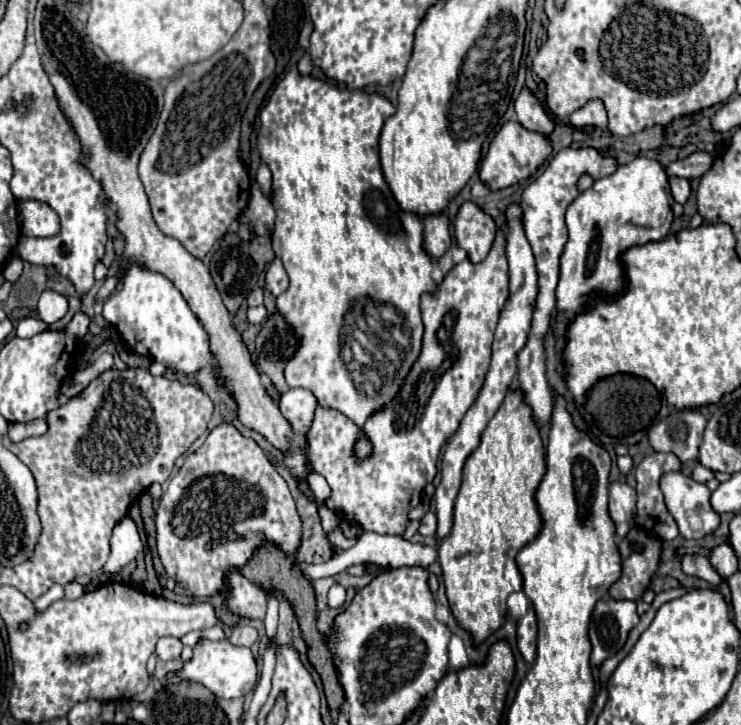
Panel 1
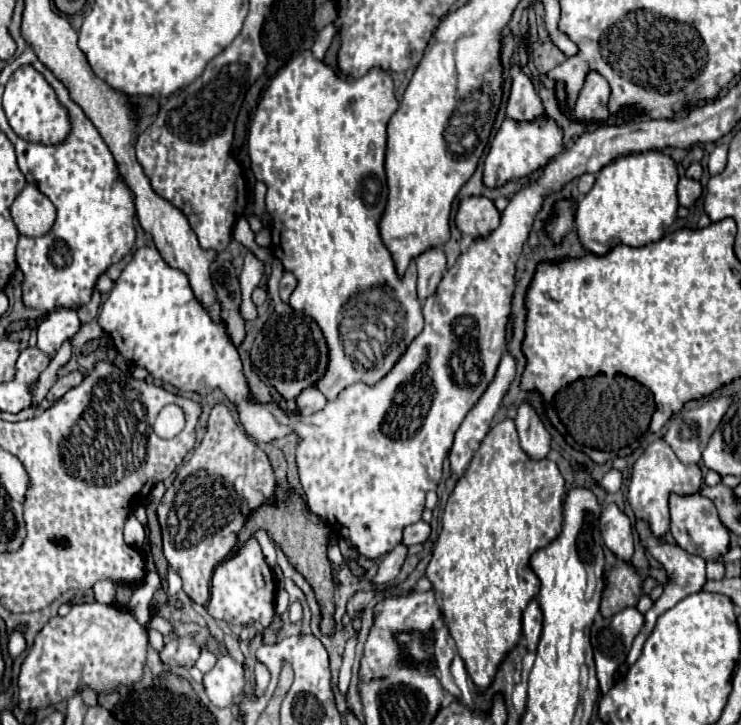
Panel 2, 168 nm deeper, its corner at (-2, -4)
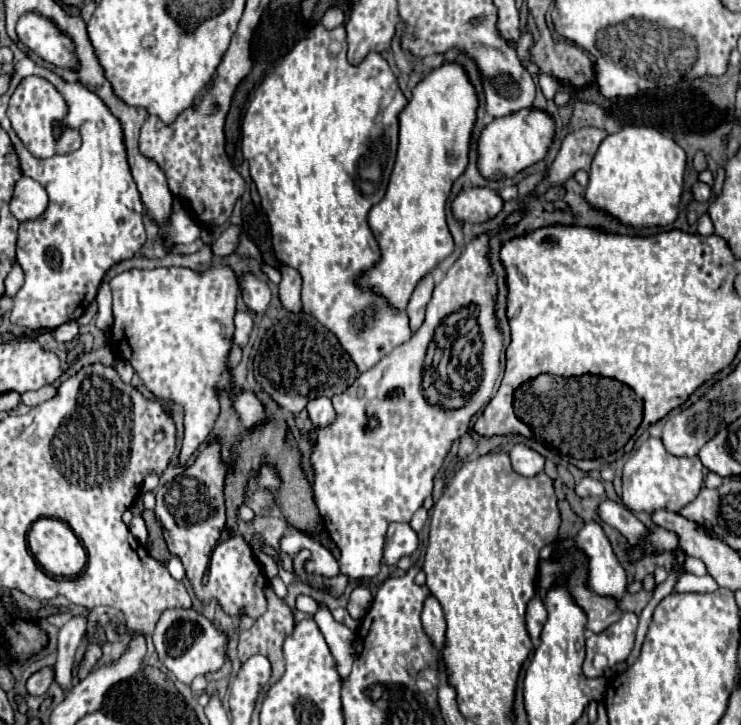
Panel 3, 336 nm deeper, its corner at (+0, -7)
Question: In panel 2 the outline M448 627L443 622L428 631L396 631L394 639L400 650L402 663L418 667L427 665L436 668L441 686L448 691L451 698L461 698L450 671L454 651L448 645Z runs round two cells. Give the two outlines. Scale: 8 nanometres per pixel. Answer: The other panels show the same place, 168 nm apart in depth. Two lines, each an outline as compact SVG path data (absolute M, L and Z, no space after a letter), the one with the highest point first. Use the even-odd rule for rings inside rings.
M443 622L436 625L434 630L434 655L436 662L436 672L440 679L441 686L448 691L451 698L461 698L461 691L457 687L450 671L451 661L454 657L454 651L448 645L448 627Z
M433 629L396 631L394 639L400 650L402 663L411 667L427 665L436 668L433 633Z

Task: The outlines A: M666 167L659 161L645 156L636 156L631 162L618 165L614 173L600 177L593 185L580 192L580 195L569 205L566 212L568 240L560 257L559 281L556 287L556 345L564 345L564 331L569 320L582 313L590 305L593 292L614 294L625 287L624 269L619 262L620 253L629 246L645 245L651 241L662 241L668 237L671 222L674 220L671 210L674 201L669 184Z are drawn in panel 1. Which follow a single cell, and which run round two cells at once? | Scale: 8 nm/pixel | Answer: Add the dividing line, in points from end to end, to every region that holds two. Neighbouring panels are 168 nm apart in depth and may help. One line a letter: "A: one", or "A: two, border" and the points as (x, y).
A: one

